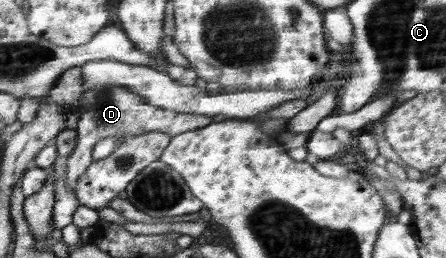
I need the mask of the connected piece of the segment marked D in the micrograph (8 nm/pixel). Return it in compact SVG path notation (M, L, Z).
M101 84L87 88L75 104L75 109L81 112L81 117L77 121L77 144L75 150L67 158L67 186L69 190L75 191L77 182L82 175L88 171L92 165L92 151L96 144L102 139L111 137L135 137L153 131L169 133L171 137L184 134L187 131L199 130L213 122L214 117L210 115L188 115L188 114L168 114L158 107L153 106L144 99L144 96L137 95L125 86L115 84Z

